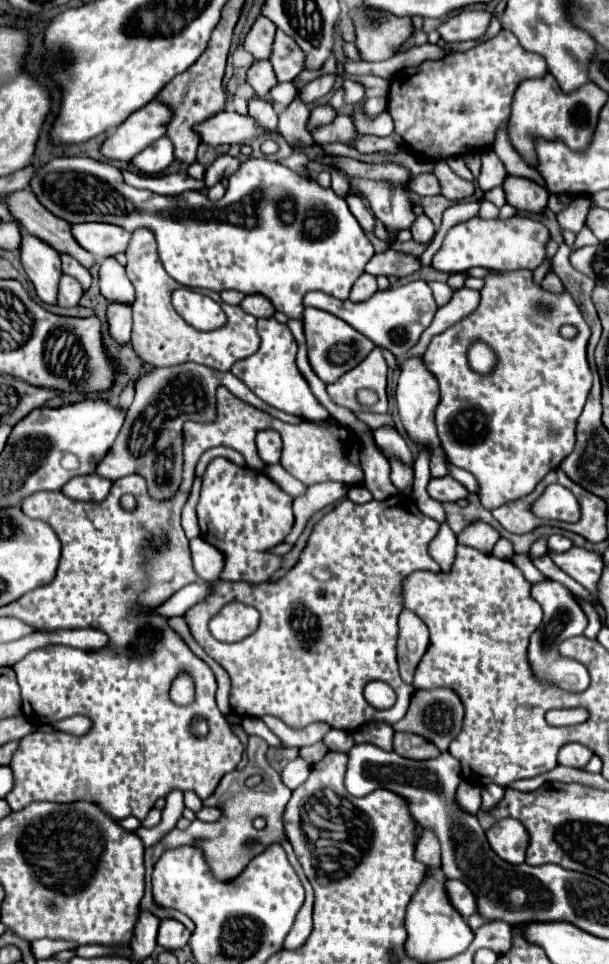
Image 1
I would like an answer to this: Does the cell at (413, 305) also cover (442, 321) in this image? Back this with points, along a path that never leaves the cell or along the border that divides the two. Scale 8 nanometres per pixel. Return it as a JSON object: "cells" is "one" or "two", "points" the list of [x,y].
{"cells":"two","points":[[397,359],[404,357],[413,347],[417,346],[420,336],[426,328],[430,327],[439,307]]}

